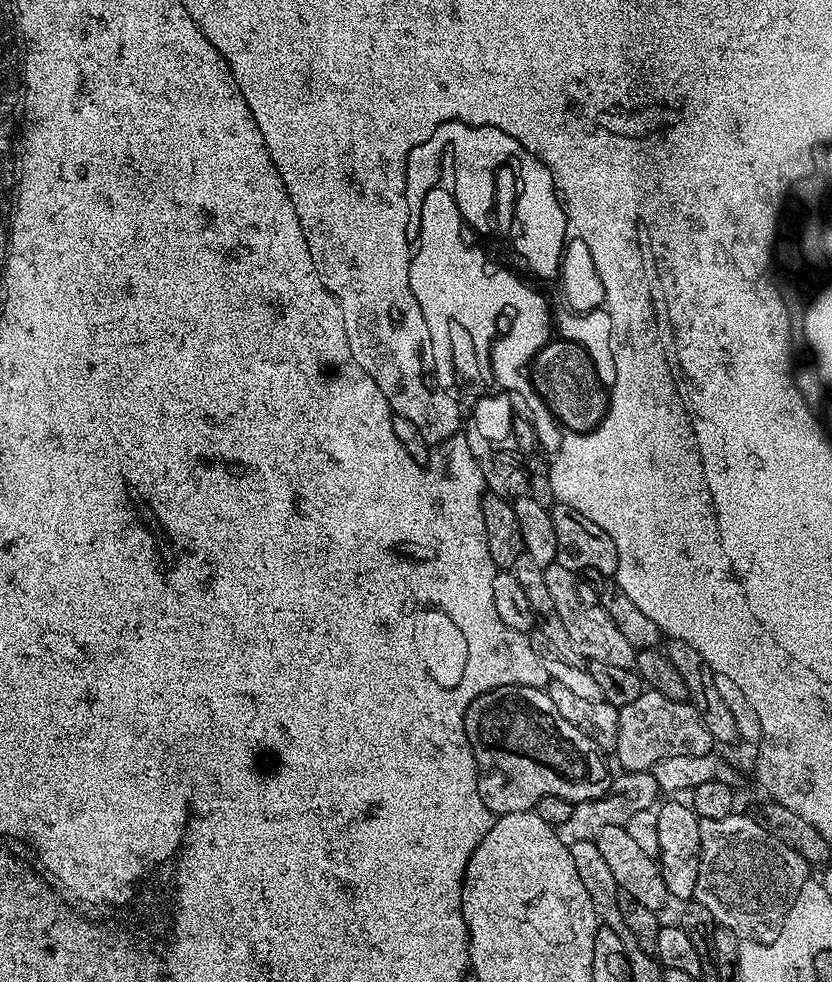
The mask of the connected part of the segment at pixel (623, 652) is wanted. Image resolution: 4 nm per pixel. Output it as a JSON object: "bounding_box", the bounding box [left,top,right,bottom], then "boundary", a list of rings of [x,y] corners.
{"bounding_box":[544,563,638,668],"boundary":[[[554,563],[544,568],[544,577],[546,586],[550,589],[550,599],[554,601],[554,610],[562,626],[566,626],[566,634],[570,634],[572,652],[594,662],[606,662],[606,666],[632,668],[636,663],[638,649],[622,635],[622,630],[618,630],[614,622],[610,622],[610,614],[606,614],[606,610],[600,607],[599,603],[587,604],[580,597],[580,588],[576,585],[577,573]]]}

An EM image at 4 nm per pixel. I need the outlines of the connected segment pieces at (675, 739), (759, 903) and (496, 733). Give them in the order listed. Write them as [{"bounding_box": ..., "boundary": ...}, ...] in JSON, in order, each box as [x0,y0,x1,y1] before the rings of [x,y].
[{"bounding_box":[614,690,714,772],"boundary":[[[645,690],[634,702],[620,709],[618,738],[614,755],[625,772],[647,772],[666,758],[679,756],[702,756],[711,753],[714,741],[706,722],[691,703],[671,700],[662,694]]]},{"bounding_box":[693,814,810,944],"boundary":[[[733,814],[721,820],[700,820],[699,844],[700,860],[698,881],[693,896],[695,903],[706,906],[706,910],[710,910],[710,914],[716,919],[717,925],[722,928],[728,928],[735,936],[751,940],[758,944],[771,944],[774,938],[778,938],[787,911],[790,910],[790,906],[798,896],[799,890],[801,890],[803,884],[810,878],[810,866],[804,861],[802,854],[798,854],[798,850],[794,850],[790,845],[783,844],[780,840],[775,840],[774,837],[764,829],[763,823],[761,823],[759,819],[753,818],[753,820],[751,820],[750,817],[739,816],[739,814]]]},{"bounding_box":[464,686,610,816],"boundary":[[[502,686],[490,690],[470,702],[464,729],[476,759],[478,794],[496,816],[535,809],[544,796],[577,802],[598,799],[608,790],[610,773],[601,749],[558,714],[545,689]]]}]

